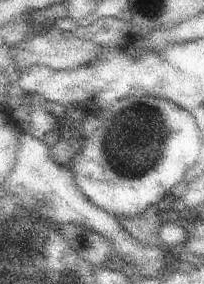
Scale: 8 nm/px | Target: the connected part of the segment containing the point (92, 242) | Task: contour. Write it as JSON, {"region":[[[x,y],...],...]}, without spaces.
{"region":[[[68,223],[68,227],[60,227],[58,231],[66,239],[68,247],[72,247],[72,251],[76,251],[76,255],[80,255],[92,267],[104,267],[112,257],[112,245],[104,237],[104,231],[86,231],[72,223]]]}

